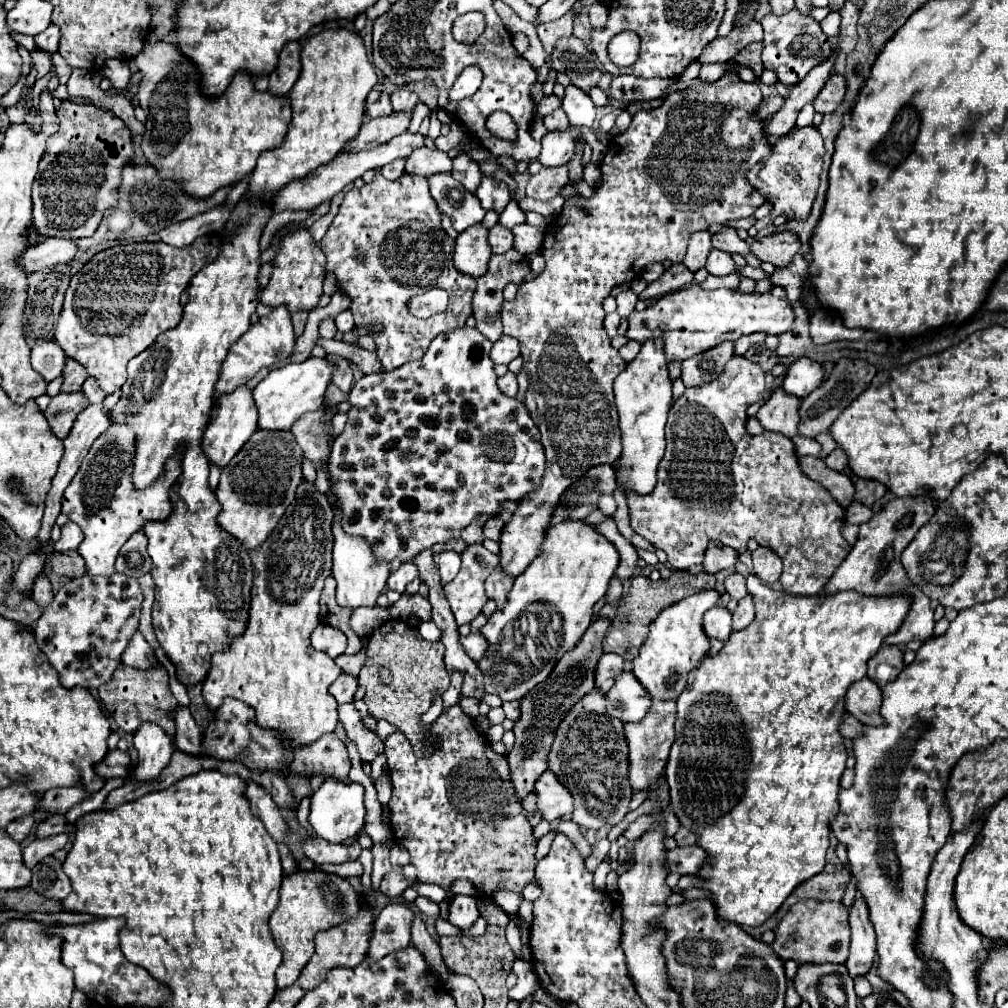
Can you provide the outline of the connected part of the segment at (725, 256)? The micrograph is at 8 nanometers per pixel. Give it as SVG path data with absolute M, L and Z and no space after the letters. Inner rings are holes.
M718 249L710 251L710 257L706 261L706 271L708 273L712 273L712 275L728 275L734 269L736 269L736 265L734 265L730 253L718 251Z

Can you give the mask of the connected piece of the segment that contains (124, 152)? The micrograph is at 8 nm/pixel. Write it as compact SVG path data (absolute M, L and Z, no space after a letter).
M62 101L56 113L60 119L58 131L48 139L48 149L32 187L32 227L46 237L90 237L98 229L102 213L118 205L122 167L134 163L136 157L132 133L120 117L92 103Z

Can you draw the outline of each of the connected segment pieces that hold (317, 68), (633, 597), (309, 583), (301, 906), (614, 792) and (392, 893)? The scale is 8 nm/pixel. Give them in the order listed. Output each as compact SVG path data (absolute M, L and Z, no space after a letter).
M344 27L340 29L326 29L320 31L318 35L308 37L302 43L302 73L298 77L298 81L294 83L294 87L290 89L288 97L292 101L292 121L288 125L286 137L282 141L282 147L264 151L258 159L256 169L252 171L250 177L250 189L248 193L262 197L264 191L270 191L270 195L278 189L282 189L290 179L296 177L304 177L308 173L312 173L316 167L332 161L344 147L344 143L348 139L354 139L360 131L360 125L364 121L364 107L366 107L366 97L370 93L370 89L376 85L378 77L374 67L370 65L368 57L366 57L366 49L362 43L362 37L356 31L348 31Z
M672 571L672 575L668 579L658 579L658 581L652 581L648 577L634 577L630 581L630 587L628 587L628 593L620 599L618 607L616 607L616 615L612 619L612 625L610 629L606 631L606 637L604 637L604 651L612 651L612 653L618 653L626 659L626 663L630 663L636 655L638 655L638 649L640 645L646 641L646 635L648 635L648 625L658 617L658 613L688 597L688 595L694 595L702 589L714 589L716 585L716 577L712 573L698 573L698 575L692 575L688 571Z
M302 479L296 487L294 503L286 509L268 541L250 551L254 565L254 585L246 631L230 639L226 651L212 655L212 667L204 679L202 697L210 709L220 707L222 697L240 699L256 709L256 723L260 727L280 731L286 747L312 743L324 733L334 731L338 723L338 703L330 695L330 685L338 679L342 669L334 663L334 659L310 647L310 633L320 623L320 591L332 569L332 519L334 511L328 495L316 493L316 485Z
M314 869L314 871L296 871L294 875L286 875L280 889L280 903L270 917L270 933L274 937L276 947L282 951L284 959L276 971L276 983L278 989L284 989L292 985L302 967L312 957L314 947L314 935L318 931L326 931L330 927L336 927L344 923L346 919L352 919L362 909L360 895L354 891L354 887L332 873Z
M594 689L582 701L578 701L566 719L558 725L552 751L548 755L548 769L570 789L578 801L574 801L572 821L586 829L614 827L630 811L632 787L630 787L630 761L624 735L624 723L606 715L606 695Z
M394 867L390 873L384 875L382 883L380 883L380 891L388 897L398 897L406 887L410 887L412 883L404 879L404 873L400 867Z

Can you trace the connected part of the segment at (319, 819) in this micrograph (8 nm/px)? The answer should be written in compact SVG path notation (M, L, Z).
M348 777L342 781L326 779L320 785L320 789L312 795L308 823L312 831L316 833L316 837L326 839L330 843L344 843L350 837L360 833L364 825L364 815L366 815L366 807L364 807L364 787L362 785L350 781Z

